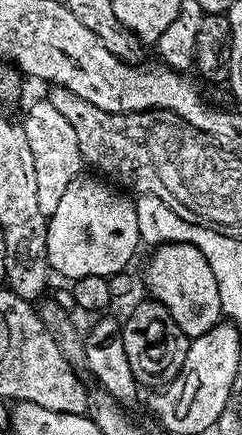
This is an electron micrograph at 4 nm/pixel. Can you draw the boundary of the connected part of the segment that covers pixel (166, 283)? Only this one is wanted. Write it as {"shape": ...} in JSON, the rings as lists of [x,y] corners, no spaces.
{"shape":[[[164,244],[155,247],[153,252],[149,295],[166,307],[176,326],[180,326],[186,336],[203,336],[212,330],[223,315],[220,290],[216,290],[216,274],[212,274],[212,266],[208,266],[204,254],[191,244]]]}

